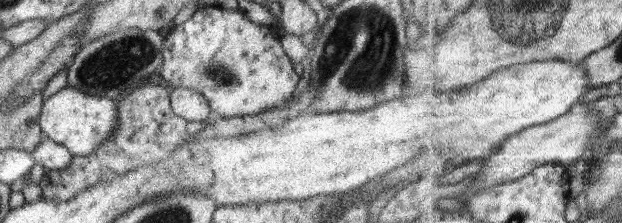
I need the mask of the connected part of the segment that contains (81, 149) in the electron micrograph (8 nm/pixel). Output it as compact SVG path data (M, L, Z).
M64 87L43 101L39 124L40 130L50 140L67 148L72 155L87 156L97 146L101 146L101 142L113 136L117 130L117 117L118 110L113 99L91 96L77 88Z

